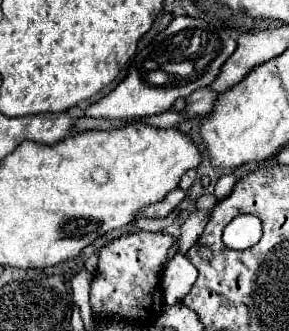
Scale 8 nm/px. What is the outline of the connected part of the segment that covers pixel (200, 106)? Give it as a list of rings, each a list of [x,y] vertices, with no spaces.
[[[201,88],[201,90],[193,92],[193,94],[185,100],[185,110],[183,110],[183,114],[185,114],[187,118],[205,116],[205,114],[213,108],[215,100],[217,100],[217,94],[213,94],[213,92],[207,90],[207,88]]]

